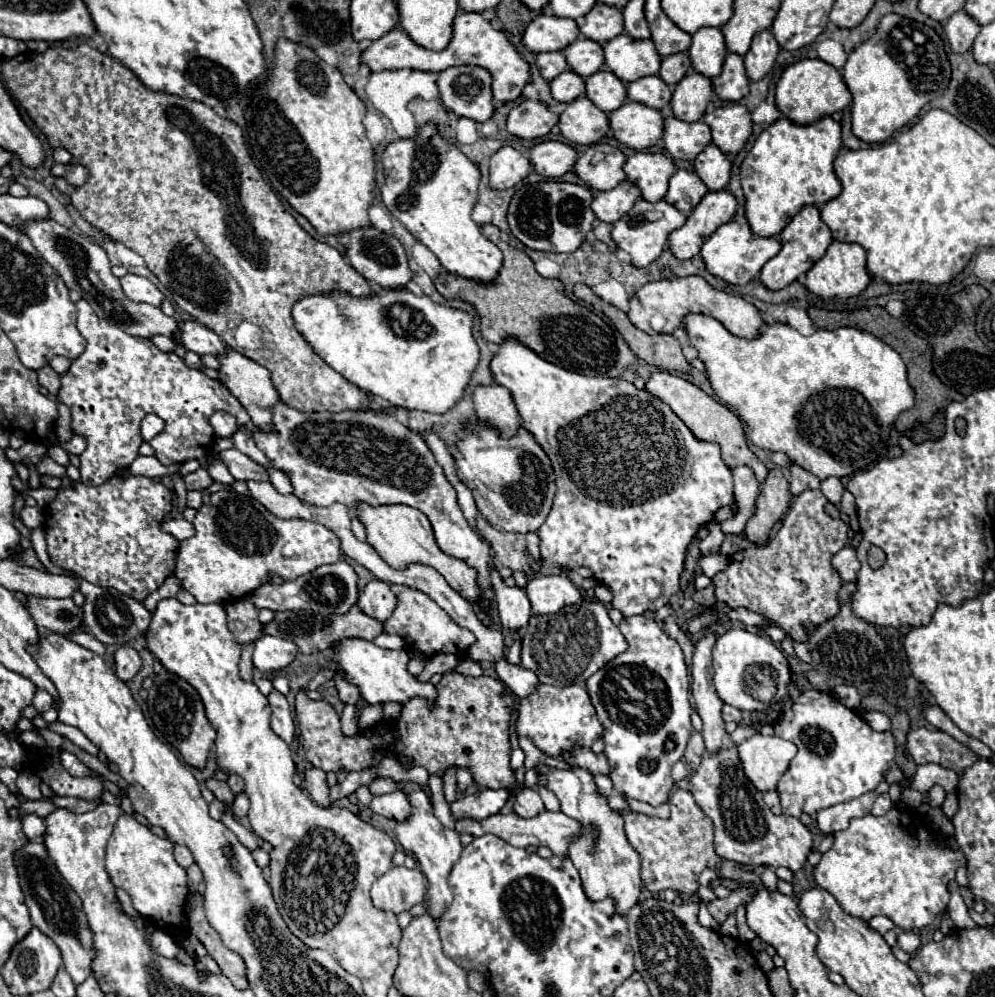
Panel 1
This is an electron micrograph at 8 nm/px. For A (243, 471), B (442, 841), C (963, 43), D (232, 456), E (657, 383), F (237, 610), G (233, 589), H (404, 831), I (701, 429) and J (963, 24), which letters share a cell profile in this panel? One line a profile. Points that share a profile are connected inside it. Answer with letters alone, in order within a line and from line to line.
A D
B H
C J
E I
F
G

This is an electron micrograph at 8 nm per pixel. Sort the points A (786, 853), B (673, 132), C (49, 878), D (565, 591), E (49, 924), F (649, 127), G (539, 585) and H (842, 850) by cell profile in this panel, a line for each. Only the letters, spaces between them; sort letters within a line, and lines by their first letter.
A
B
C E
D G
F
H

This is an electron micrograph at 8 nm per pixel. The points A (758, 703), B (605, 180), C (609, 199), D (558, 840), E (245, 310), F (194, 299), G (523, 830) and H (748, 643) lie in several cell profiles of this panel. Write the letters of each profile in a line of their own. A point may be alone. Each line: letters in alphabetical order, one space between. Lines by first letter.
A H
B
C
D G
E F

